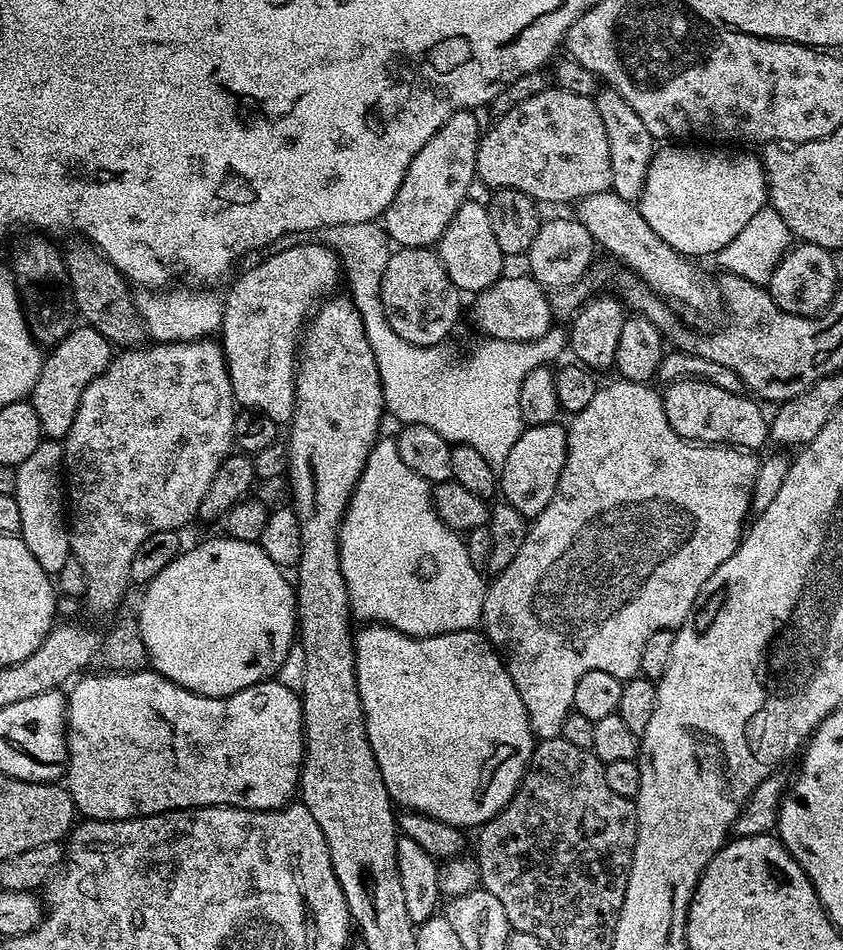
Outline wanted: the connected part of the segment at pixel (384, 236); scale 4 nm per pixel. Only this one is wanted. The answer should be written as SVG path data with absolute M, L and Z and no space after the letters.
M380 220L326 226L320 229L318 240L319 243L328 245L340 258L346 284L348 280L349 290L347 291L350 293L350 299L356 303L356 308L360 311L366 338L374 350L387 415L400 420L401 425L430 426L430 430L438 430L438 434L442 434L442 438L446 438L453 446L457 444L474 446L474 450L478 450L478 454L482 454L482 458L486 458L486 462L490 462L492 468L499 470L509 457L514 442L518 442L518 438L526 427L522 418L522 410L518 406L518 393L522 390L522 381L525 380L526 374L530 374L530 370L543 368L551 365L553 363L551 360L561 359L559 356L568 348L567 331L563 327L560 329L560 326L553 326L546 334L542 334L542 338L534 338L530 342L485 339L484 344L478 345L473 350L472 356L466 357L465 360L451 360L448 357L447 347L414 346L398 338L398 334L390 330L390 322L382 306L382 286L380 285L390 255L390 241L388 231L385 230Z

